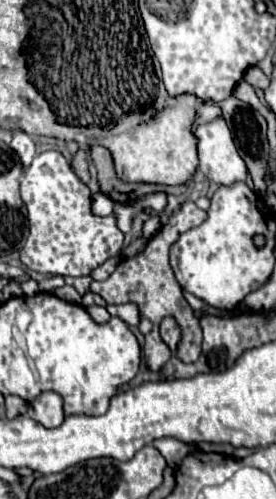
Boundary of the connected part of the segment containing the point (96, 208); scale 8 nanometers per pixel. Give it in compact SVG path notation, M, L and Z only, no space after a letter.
M93 194L91 196L91 214L95 216L109 216L113 214L113 200L107 198L105 194Z

